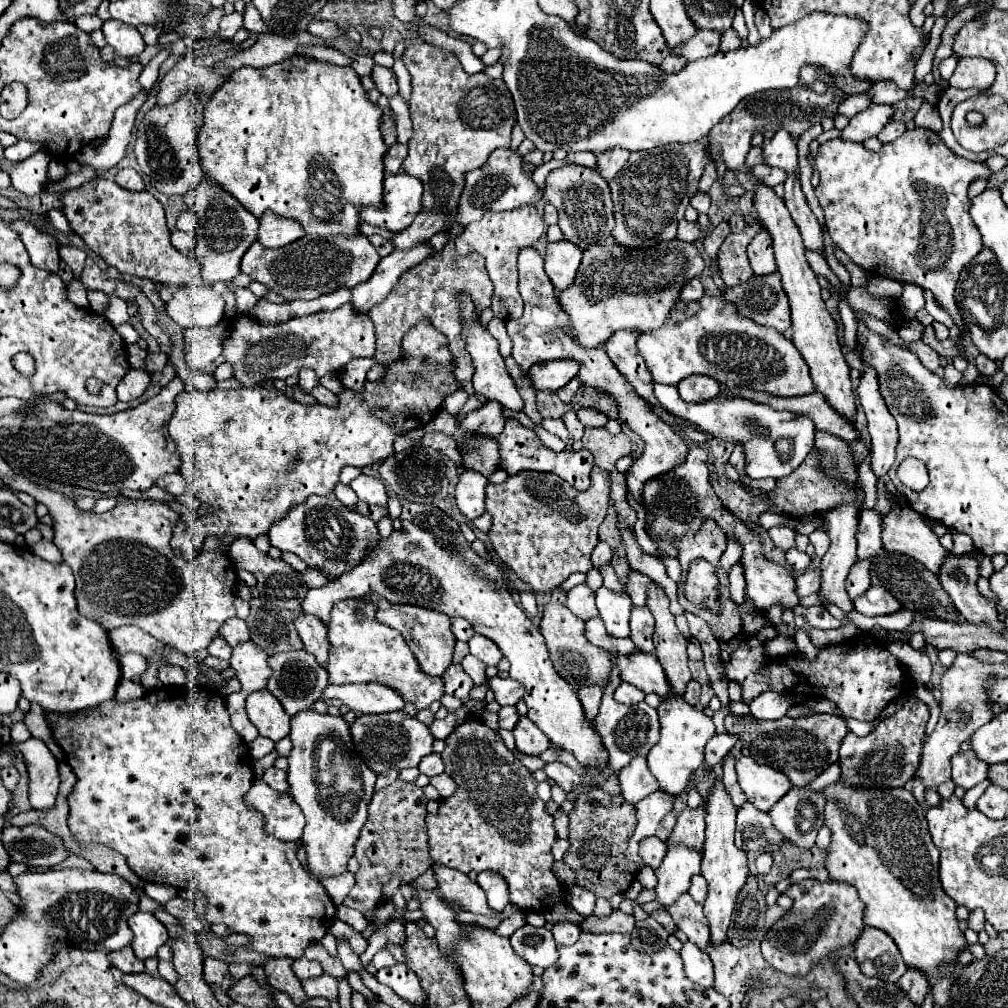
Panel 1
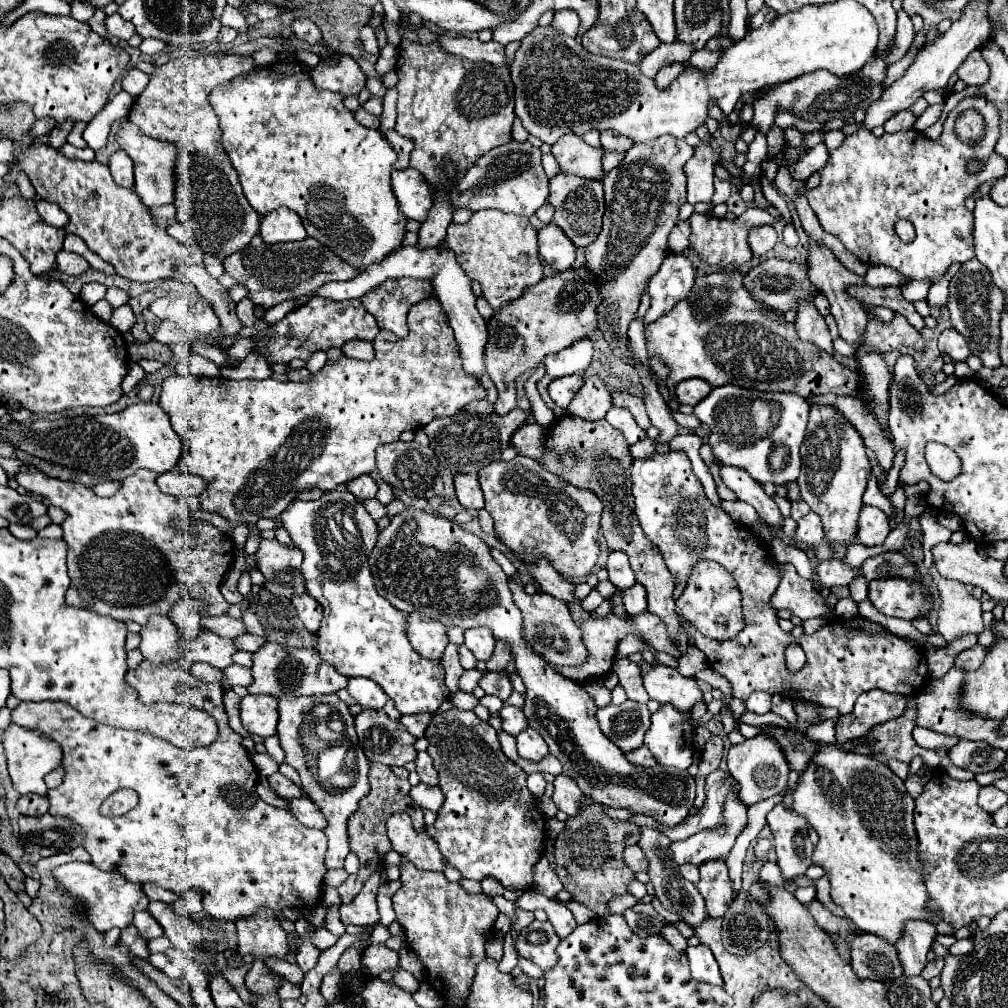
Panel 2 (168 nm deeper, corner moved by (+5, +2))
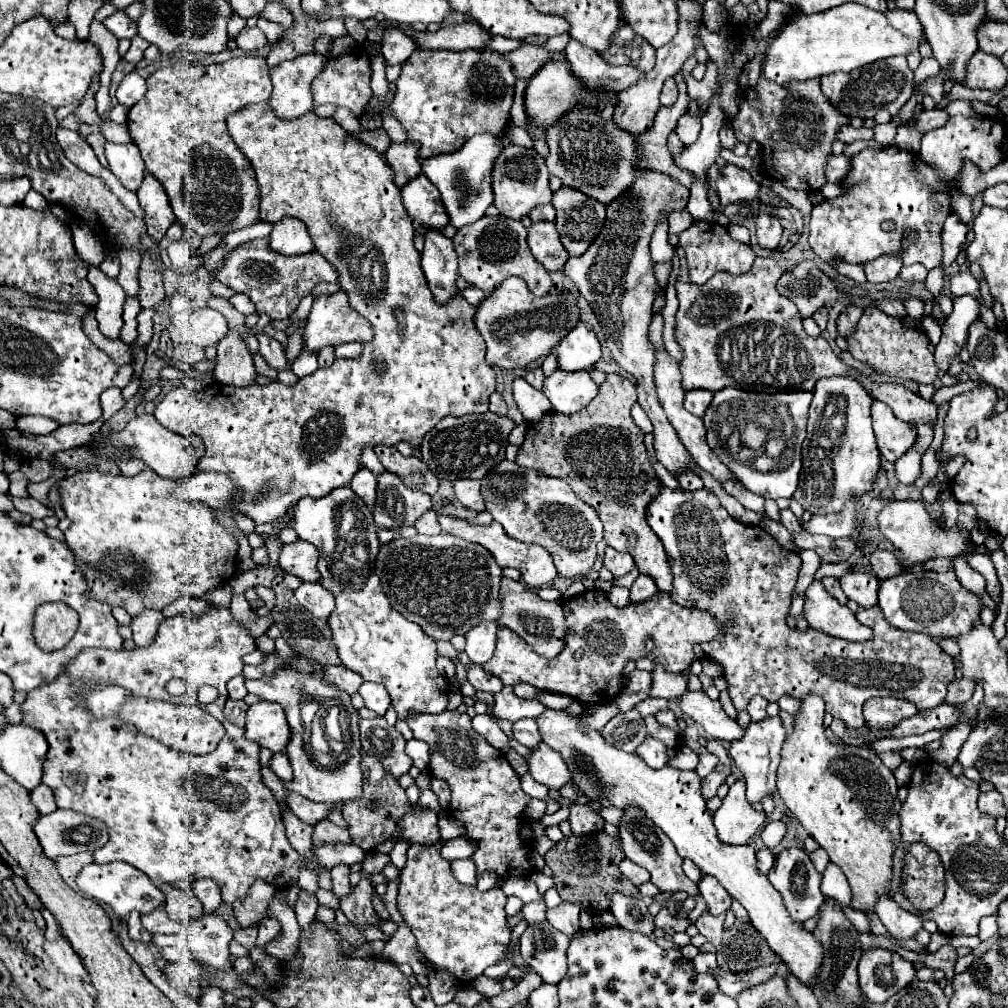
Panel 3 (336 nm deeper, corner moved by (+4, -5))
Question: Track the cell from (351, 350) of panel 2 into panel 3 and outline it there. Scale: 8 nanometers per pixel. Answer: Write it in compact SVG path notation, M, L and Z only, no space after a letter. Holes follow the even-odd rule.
M349 342L349 344L341 344L335 348L337 358L357 358L361 354L361 344L359 342Z

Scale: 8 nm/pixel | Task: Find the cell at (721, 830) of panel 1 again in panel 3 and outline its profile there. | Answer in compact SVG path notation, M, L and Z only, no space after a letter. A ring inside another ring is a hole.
M703 876L697 886L699 886L699 892L705 898L707 908L709 908L709 912L713 916L719 916L719 914L723 914L723 912L727 912L731 908L731 900L733 898L729 898L727 890L715 878Z

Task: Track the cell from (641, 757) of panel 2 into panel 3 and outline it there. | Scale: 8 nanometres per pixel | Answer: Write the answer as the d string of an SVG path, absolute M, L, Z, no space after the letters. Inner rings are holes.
M647 734L645 742L637 748L637 754L651 766L651 768L663 768L669 760L669 756L665 754L665 744L657 742L657 738L653 738L651 734Z

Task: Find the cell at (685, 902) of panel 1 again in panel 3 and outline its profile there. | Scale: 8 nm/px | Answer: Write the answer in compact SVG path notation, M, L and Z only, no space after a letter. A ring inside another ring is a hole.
M627 806L623 810L623 818L619 824L619 838L621 838L621 848L625 852L625 858L647 868L651 874L651 882L655 886L659 886L661 892L677 892L677 894L685 894L685 896L699 894L697 884L691 882L683 874L683 870L681 870L683 858L677 854L673 842L669 842L665 832L657 830L657 826L653 822L649 822L649 818L645 818L645 814L641 814L641 810L633 810L633 806Z

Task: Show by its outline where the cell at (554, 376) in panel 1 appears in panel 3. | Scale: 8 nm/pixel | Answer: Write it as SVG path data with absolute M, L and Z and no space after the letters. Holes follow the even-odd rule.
M579 322L557 346L559 368L563 370L591 370L601 358L601 344L595 330L587 322Z

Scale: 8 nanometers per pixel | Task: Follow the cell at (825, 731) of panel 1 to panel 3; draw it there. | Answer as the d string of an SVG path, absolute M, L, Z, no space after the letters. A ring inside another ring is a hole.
M871 698L863 706L865 722L871 734L889 734L889 730L901 720L915 716L917 708L913 702L897 700L897 698Z

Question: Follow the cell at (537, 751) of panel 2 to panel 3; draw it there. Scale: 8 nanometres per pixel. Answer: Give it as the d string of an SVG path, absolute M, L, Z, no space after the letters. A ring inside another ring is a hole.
M539 744L539 748L531 752L527 764L529 774L549 788L561 790L563 786L573 782L573 778L569 778L569 768L565 766L561 754L557 754L553 748L545 744Z

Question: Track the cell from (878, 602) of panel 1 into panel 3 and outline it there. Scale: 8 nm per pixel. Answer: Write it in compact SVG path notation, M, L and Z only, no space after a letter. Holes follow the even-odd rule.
M949 568L947 572L903 572L893 578L881 580L879 588L879 608L889 624L909 632L929 634L931 638L957 638L967 634L973 624L979 620L983 610L983 602L977 594L969 592L961 586L955 576L955 570Z

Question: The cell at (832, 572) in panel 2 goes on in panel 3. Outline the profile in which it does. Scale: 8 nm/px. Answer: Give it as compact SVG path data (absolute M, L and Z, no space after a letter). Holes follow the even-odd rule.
M847 572L839 578L843 592L849 600L855 600L863 608L873 608L877 604L879 580L867 572Z

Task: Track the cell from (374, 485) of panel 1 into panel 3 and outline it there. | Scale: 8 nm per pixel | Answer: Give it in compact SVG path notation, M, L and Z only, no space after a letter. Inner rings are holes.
M361 468L361 470L353 476L353 480L351 480L351 488L353 488L353 492L355 492L359 498L365 500L365 504L367 504L369 508L373 508L373 504L375 504L377 478L375 478L375 474L373 474L371 470Z

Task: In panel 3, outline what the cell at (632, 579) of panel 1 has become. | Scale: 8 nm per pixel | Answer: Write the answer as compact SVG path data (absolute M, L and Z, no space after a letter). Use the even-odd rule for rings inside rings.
M611 546L605 548L605 568L613 572L615 578L621 578L625 576L631 568L633 568L633 558L631 554L627 552L619 552L619 550L613 550Z

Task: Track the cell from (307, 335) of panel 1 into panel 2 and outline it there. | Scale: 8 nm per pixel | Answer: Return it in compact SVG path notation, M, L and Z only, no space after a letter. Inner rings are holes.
M310 297L306 305L296 307L290 311L280 323L274 323L250 339L254 341L254 353L266 357L269 364L288 364L293 359L308 361L316 351L328 351L332 347L342 347L348 341L374 341L378 335L378 325L374 315L370 315L360 299L346 299L346 301L330 301L320 297Z

